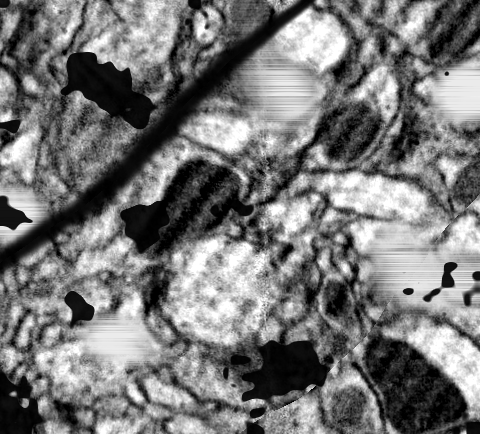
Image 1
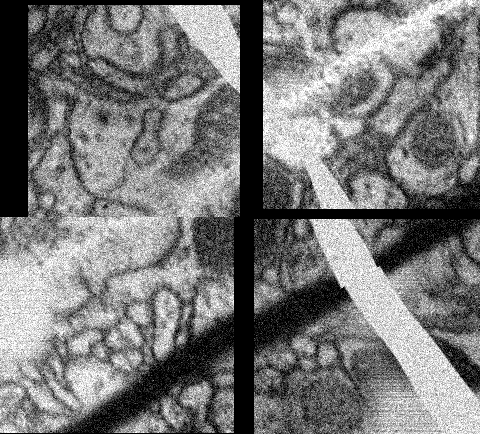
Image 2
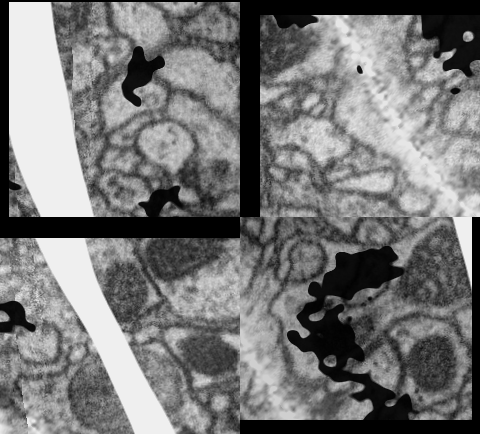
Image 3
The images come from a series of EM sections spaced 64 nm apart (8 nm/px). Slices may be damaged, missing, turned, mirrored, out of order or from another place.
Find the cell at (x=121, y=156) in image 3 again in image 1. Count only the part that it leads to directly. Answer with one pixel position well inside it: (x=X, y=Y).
(x=333, y=221)

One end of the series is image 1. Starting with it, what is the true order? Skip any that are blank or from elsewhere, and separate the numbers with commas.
1, 2, 3

